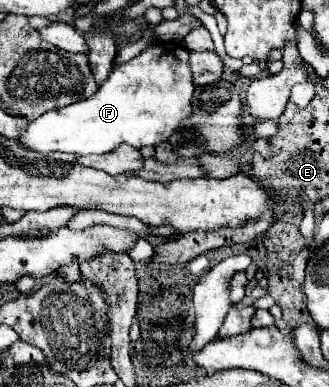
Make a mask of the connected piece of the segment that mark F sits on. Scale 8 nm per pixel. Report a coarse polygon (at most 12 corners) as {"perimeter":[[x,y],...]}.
{"perimeter":[[150,45],[18,135],[38,153],[170,139],[192,111],[188,51]]}

